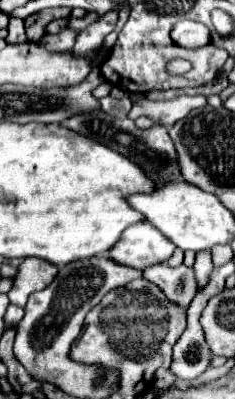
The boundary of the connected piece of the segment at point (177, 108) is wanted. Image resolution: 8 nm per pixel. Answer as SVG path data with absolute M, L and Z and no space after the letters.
M177 96L167 102L151 102L147 98L139 98L139 102L128 113L128 118L135 121L137 116L149 116L165 126L173 126L177 120L185 118L193 108L201 108L207 104L207 96Z

